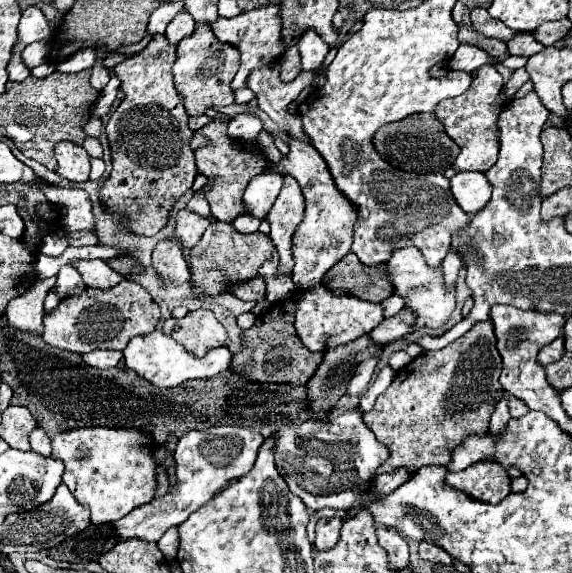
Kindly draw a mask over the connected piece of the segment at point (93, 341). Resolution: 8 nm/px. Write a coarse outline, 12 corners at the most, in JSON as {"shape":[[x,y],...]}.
{"shape":[[136,282],[86,288],[44,318],[46,344],[124,350],[160,308]]}

